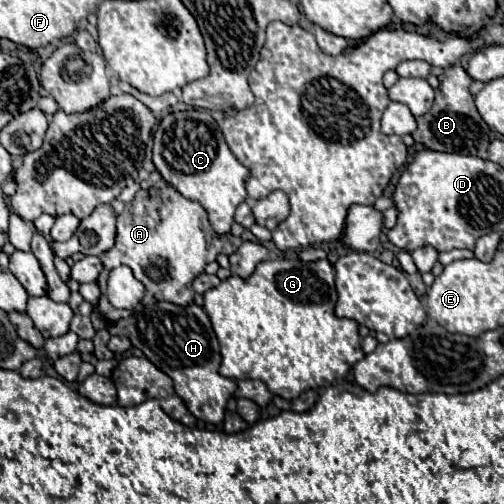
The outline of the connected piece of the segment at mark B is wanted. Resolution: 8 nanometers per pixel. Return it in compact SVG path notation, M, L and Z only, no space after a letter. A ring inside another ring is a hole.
M452 65L440 71L438 75L440 87L436 89L436 101L426 115L420 115L418 129L412 133L416 143L422 143L426 149L446 151L446 153L462 153L462 155L478 155L480 145L488 147L490 143L490 127L484 123L474 105L474 95L470 93L470 75L464 67Z

